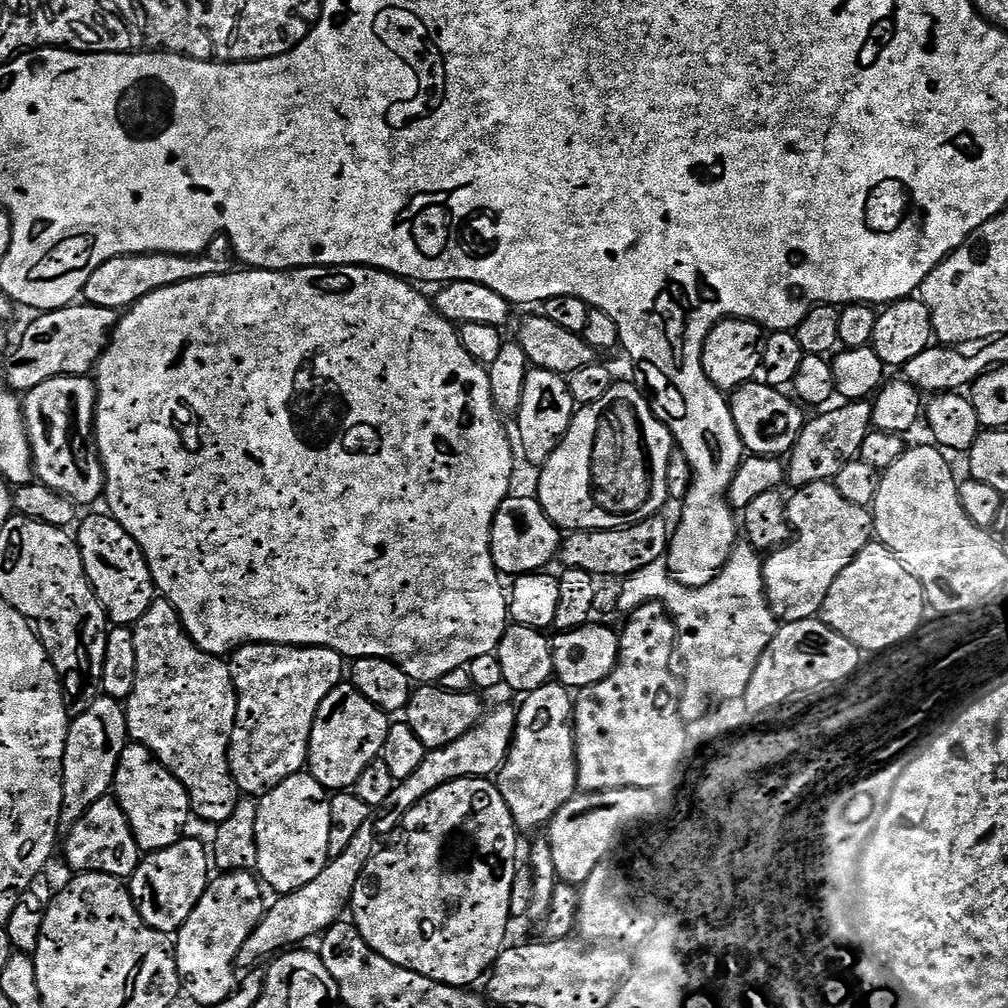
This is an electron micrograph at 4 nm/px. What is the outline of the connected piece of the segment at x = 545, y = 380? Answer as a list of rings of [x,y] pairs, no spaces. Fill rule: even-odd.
[[[532,368],[526,374],[521,406],[514,416],[516,428],[520,431],[518,448],[522,456],[524,451],[524,456],[530,463],[543,466],[550,458],[550,454],[554,454],[554,450],[560,445],[560,440],[566,434],[577,407],[565,377],[545,368]]]

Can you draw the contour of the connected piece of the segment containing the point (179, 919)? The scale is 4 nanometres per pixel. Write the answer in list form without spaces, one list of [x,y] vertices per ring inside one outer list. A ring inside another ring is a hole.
[[[181,838],[176,844],[157,852],[149,852],[141,859],[136,872],[130,878],[132,901],[146,926],[165,934],[175,934],[194,914],[194,906],[208,889],[210,875],[210,852],[200,840]]]

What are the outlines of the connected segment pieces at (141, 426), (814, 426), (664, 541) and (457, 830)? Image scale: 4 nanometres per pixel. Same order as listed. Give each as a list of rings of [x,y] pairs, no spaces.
[[[344,264],[341,268],[296,268],[293,272],[233,270],[224,276],[207,276],[190,282],[178,282],[178,286],[154,290],[154,294],[146,294],[146,298],[127,309],[116,323],[112,335],[108,337],[108,345],[104,347],[104,353],[94,369],[96,449],[100,452],[100,461],[104,467],[103,499],[108,500],[107,511],[110,515],[142,550],[152,580],[156,583],[157,593],[172,603],[184,632],[202,651],[224,658],[242,644],[294,644],[306,648],[329,648],[339,656],[352,660],[392,660],[413,682],[439,682],[446,674],[450,674],[450,670],[467,668],[470,662],[474,662],[474,658],[495,653],[502,642],[502,634],[510,626],[508,593],[505,585],[500,585],[502,576],[494,566],[490,534],[498,506],[513,491],[512,471],[516,468],[517,453],[514,451],[513,441],[512,444],[508,441],[508,432],[502,422],[504,420],[491,396],[487,367],[466,354],[466,346],[462,346],[457,325],[442,318],[435,303],[429,297],[427,300],[419,290],[421,291],[419,287],[399,276],[393,276],[391,272],[381,272],[379,268],[362,268],[359,264]]]
[[[849,401],[841,405],[831,407],[813,419],[811,417],[800,431],[796,445],[786,457],[786,484],[789,489],[799,490],[823,480],[835,481],[838,470],[859,457],[862,442],[872,425],[872,407],[867,401]]]
[[[657,514],[627,528],[607,528],[601,532],[568,532],[558,549],[558,560],[564,568],[586,570],[594,578],[620,576],[627,578],[642,566],[661,563],[668,551],[670,524]]]
[[[491,779],[455,780],[434,790],[406,814],[391,841],[393,844],[389,848],[381,847],[362,870],[361,877],[354,886],[351,899],[351,923],[355,924],[358,934],[362,934],[362,938],[366,938],[366,946],[370,946],[370,950],[382,954],[382,958],[386,958],[386,962],[394,962],[394,966],[414,970],[414,974],[422,974],[426,978],[433,979],[434,982],[448,984],[454,988],[467,989],[475,980],[483,981],[486,973],[496,963],[496,959],[500,957],[506,947],[504,939],[508,936],[508,920],[513,919],[510,910],[510,890],[514,890],[514,874],[518,867],[516,836],[518,837],[518,829],[510,814],[510,806],[506,806],[499,788]]]

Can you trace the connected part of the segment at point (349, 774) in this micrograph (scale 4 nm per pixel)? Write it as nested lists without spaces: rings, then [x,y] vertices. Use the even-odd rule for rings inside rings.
[[[351,682],[340,683],[337,688],[330,690],[330,694],[326,694],[326,698],[322,698],[322,706],[318,706],[318,714],[310,730],[307,771],[311,772],[313,778],[328,789],[329,793],[355,789],[358,778],[362,778],[362,770],[366,770],[366,766],[370,766],[375,760],[381,759],[389,727],[389,713],[362,698],[362,694],[358,694]]]

